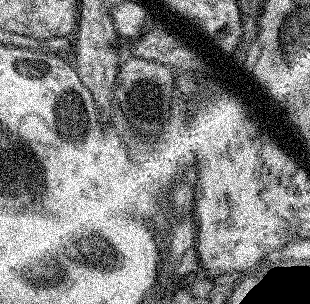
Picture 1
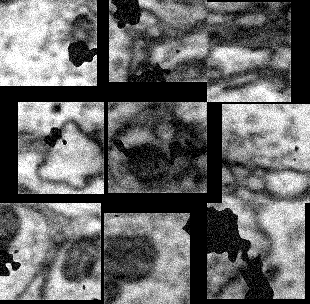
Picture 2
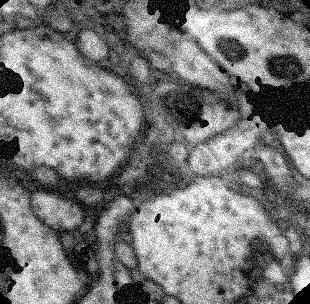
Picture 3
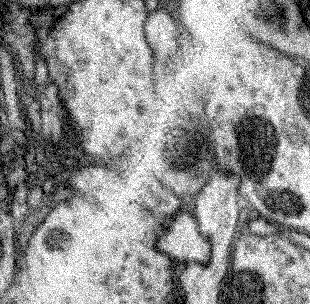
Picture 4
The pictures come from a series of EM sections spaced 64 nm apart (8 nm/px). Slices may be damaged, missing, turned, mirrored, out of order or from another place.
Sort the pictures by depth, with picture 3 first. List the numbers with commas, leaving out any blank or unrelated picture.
3, 1, 4, 2

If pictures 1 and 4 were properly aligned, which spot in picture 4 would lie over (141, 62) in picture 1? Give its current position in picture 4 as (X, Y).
(182, 190)

